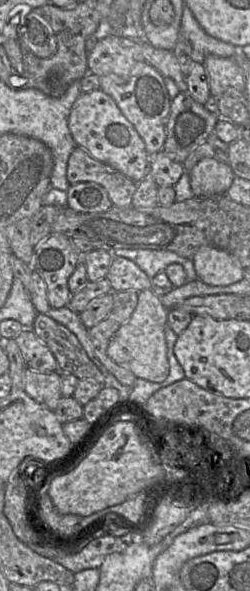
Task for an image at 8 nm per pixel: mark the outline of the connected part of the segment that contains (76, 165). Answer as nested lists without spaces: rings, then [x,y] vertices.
[[[77,146],[70,154],[66,177],[70,185],[81,182],[98,183],[106,189],[114,207],[131,207],[137,183],[109,165],[96,160],[81,147]]]

